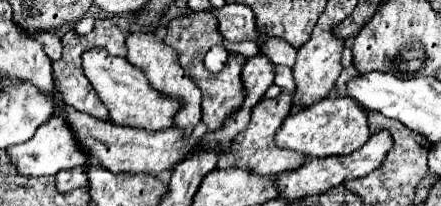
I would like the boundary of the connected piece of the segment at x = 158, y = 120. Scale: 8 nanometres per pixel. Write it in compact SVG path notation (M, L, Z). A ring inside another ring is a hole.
M93 47L83 53L83 71L103 105L109 109L113 123L127 127L143 127L147 131L167 129L173 125L173 115L179 107L179 99L171 99L155 91L145 79L145 75L125 57L115 57L101 47Z

